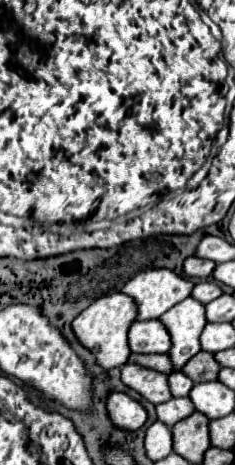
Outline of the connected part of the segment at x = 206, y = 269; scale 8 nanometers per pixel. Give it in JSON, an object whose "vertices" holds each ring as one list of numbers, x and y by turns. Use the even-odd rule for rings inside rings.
{"vertices":[[190,256,190,258,184,260,184,268,182,268,182,270,184,270,184,274,190,276,190,278,206,278,206,276,212,274,214,268,216,268,214,262]]}

